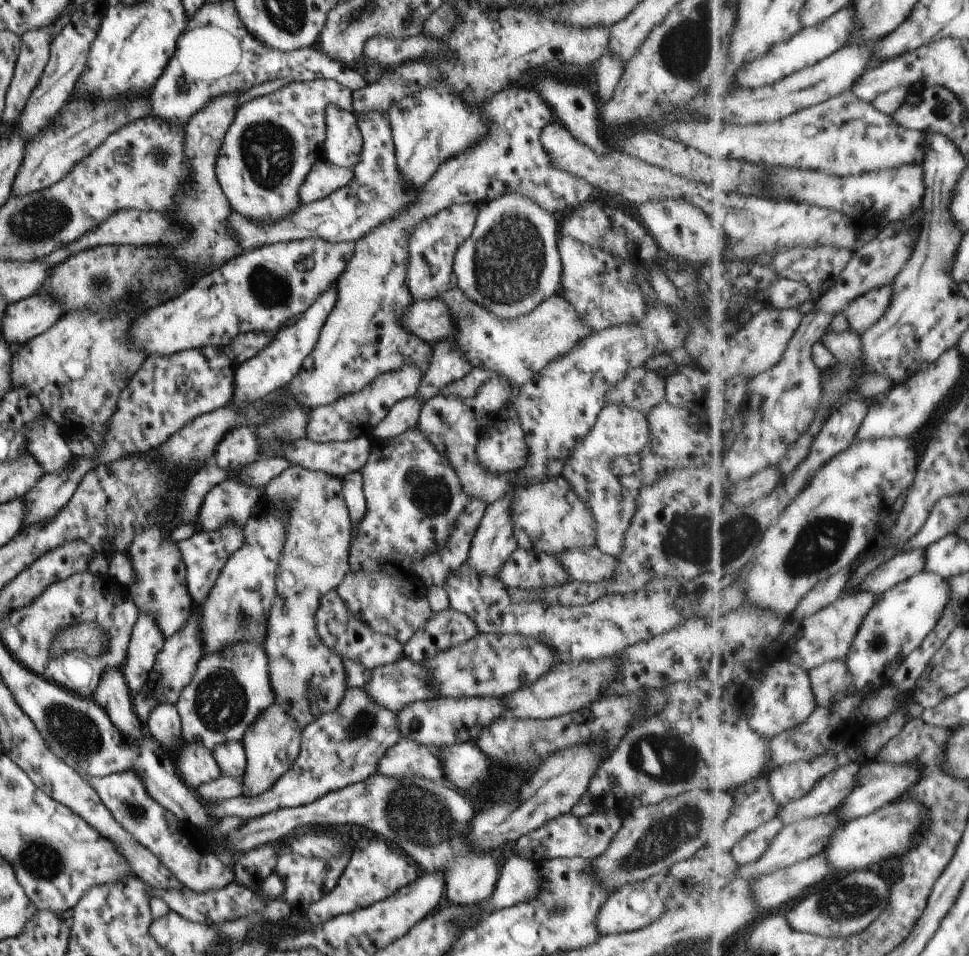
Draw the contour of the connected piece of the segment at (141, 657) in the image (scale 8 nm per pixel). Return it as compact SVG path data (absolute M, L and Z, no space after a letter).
M139 610L137 612L137 620L128 641L126 661L120 668L126 688L131 695L137 693L143 686L156 655L164 644L163 634L153 622L153 618L145 612Z

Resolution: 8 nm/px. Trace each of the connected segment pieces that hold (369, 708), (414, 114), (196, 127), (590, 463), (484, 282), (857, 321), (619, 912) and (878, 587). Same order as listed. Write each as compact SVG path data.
M346 688L339 704L301 729L297 758L274 784L257 796L229 798L223 802L201 801L203 808L217 820L225 816L237 816L239 820L253 819L275 810L302 806L325 794L341 790L351 784L371 777L377 770L377 762L389 746L400 739L395 713L377 704L360 688Z
M441 84L435 88L421 88L413 96L394 101L388 110L386 118L391 126L397 170L401 182L409 188L423 187L443 160L469 148L471 142L483 140L487 132L479 120L479 112L463 104L461 98L453 96L449 88Z
M223 94L219 98L213 98L213 102L209 100L207 106L197 110L187 122L183 134L183 158L187 160L189 174L179 194L175 196L173 202L175 208L167 212L171 222L179 226L181 230L185 230L187 236L175 244L163 244L163 246L151 244L149 246L149 248L159 250L171 262L177 262L183 268L183 274L189 278L185 282L187 288L242 251L241 244L237 244L235 232L227 224L227 220L231 218L231 208L215 177L215 158L219 154L225 132L233 121L237 97L238 94Z
M605 404L593 427L585 438L569 452L557 479L563 486L571 488L587 506L592 522L598 526L594 547L610 556L617 556L623 542L623 532L631 523L635 512L634 495L621 487L611 472L611 462L617 457L640 453L649 441L649 430L645 415L623 404Z
M505 190L493 200L478 206L471 236L457 248L453 256L452 285L457 286L467 298L473 298L473 302L479 306L495 312L497 318L511 320L529 314L539 302L554 296L561 286L562 265L557 253L559 237L559 222L556 222L553 214L537 206L531 198L525 198L515 190Z
M893 285L875 288L864 296L851 302L851 306L843 312L850 329L863 335L871 326L876 326L887 313L893 300Z
M666 874L651 876L645 882L633 882L627 886L619 886L619 890L612 892L606 902L599 906L595 914L595 930L600 935L620 934L631 930L638 930L654 922L663 912L663 904L673 892L676 883Z
M925 549L904 550L879 566L875 572L869 574L869 578L859 584L860 592L871 592L871 594L881 595L909 580L913 576L925 571L927 558L925 558Z

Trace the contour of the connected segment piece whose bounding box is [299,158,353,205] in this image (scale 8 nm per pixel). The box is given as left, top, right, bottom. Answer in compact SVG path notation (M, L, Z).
M322 158L315 159L315 164L299 188L299 202L305 205L329 196L335 190L347 186L351 176L351 168L333 166Z

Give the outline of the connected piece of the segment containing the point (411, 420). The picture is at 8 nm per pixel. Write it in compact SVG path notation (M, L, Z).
M415 395L398 401L387 412L385 418L374 427L370 437L376 439L393 438L405 430L416 427L423 402L424 400Z

